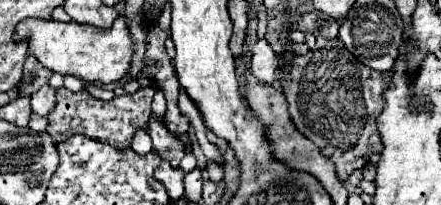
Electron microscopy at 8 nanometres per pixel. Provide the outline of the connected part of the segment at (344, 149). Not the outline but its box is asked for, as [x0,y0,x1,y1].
[277,33,391,181]

